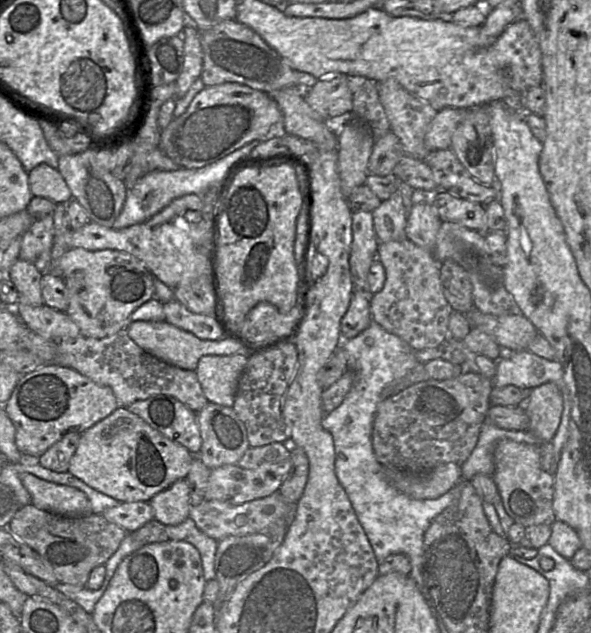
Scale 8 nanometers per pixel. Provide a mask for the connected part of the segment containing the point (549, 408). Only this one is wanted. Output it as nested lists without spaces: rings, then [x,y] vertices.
[[[548,382],[533,388],[524,409],[529,418],[528,431],[543,442],[551,442],[563,412],[563,396],[558,386]]]

